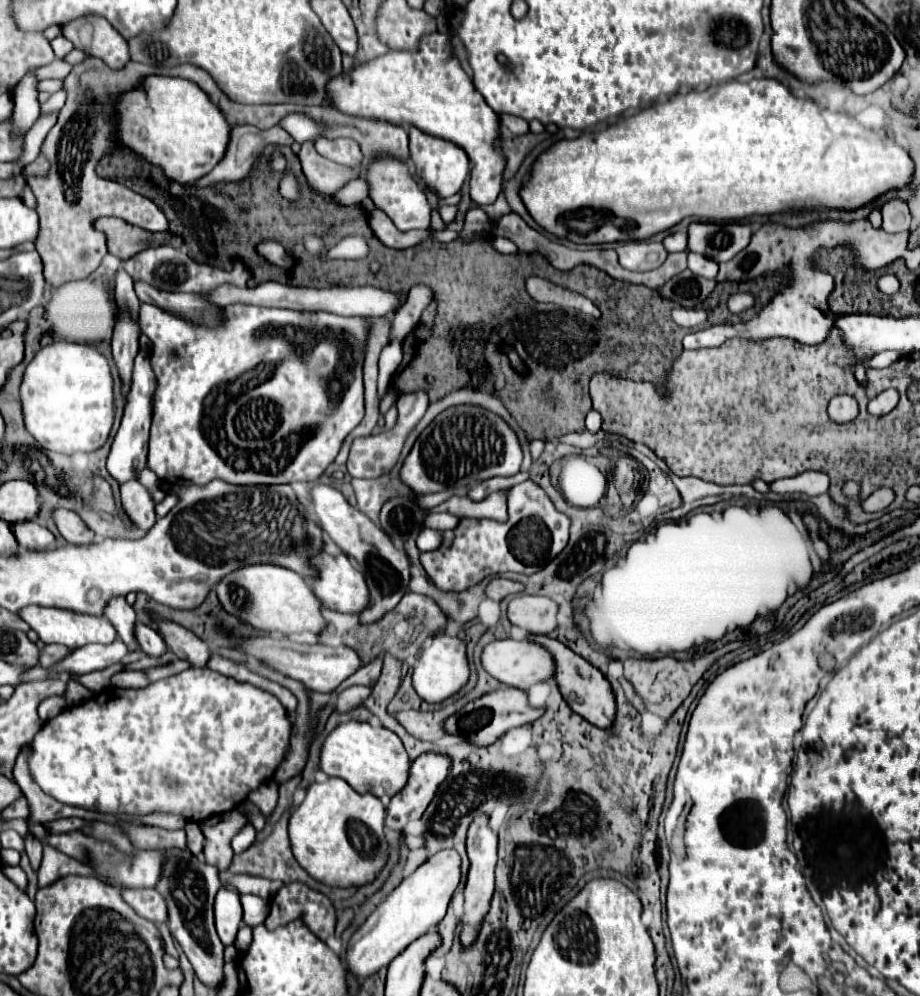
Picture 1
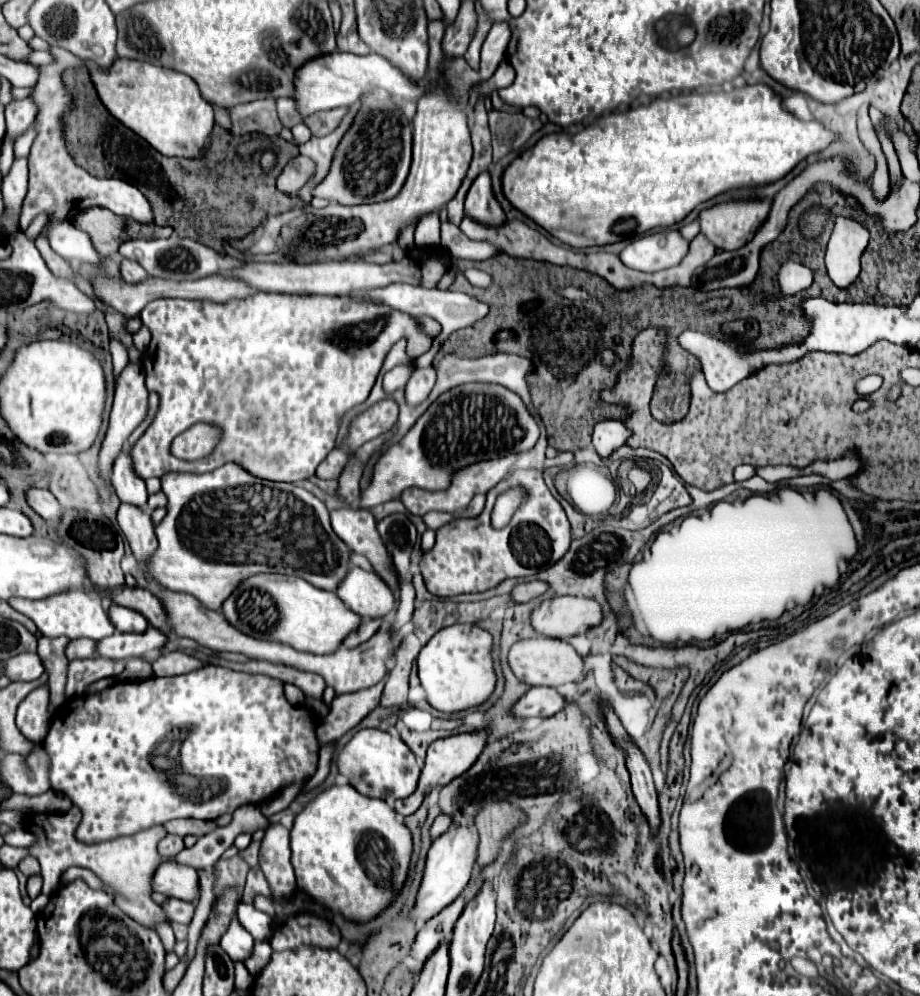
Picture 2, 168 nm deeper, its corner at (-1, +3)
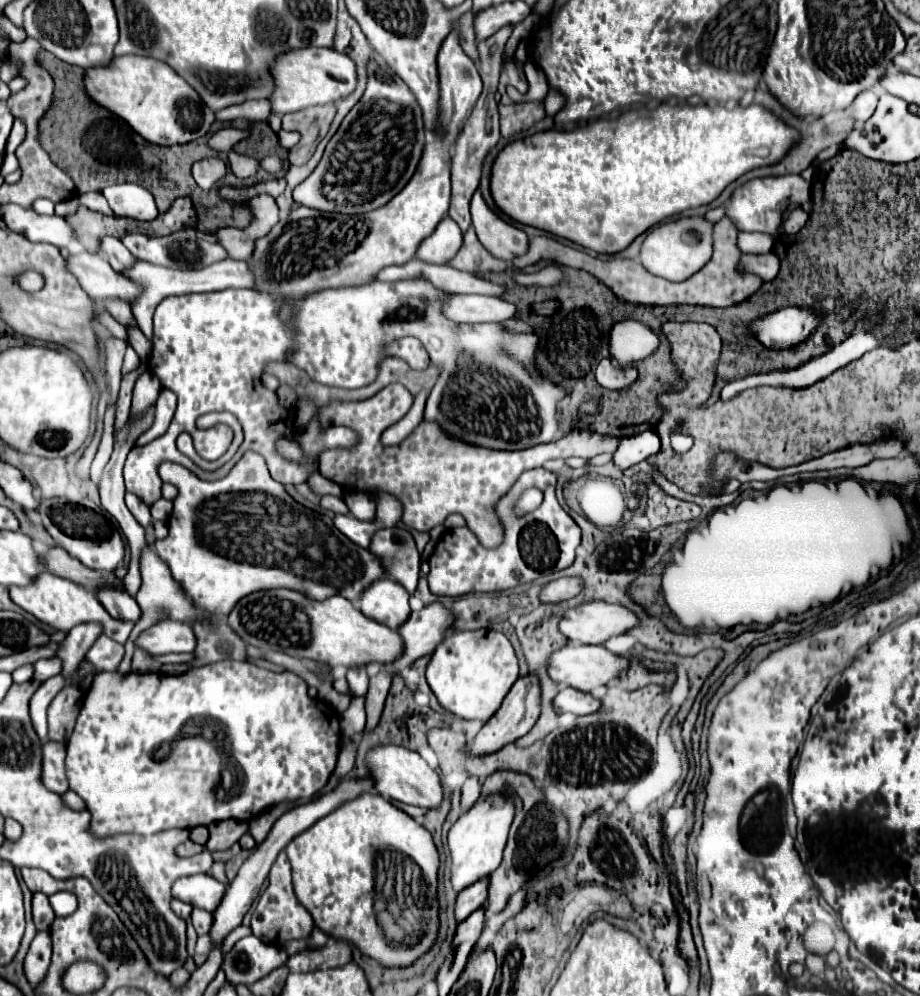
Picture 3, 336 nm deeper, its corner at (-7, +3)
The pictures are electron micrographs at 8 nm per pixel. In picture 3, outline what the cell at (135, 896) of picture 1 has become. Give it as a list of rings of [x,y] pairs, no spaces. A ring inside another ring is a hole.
[[[196,908],[192,910],[192,924],[194,924],[198,936],[208,934],[210,928],[212,928],[212,922],[214,922],[214,918],[212,918],[210,912],[206,912],[206,910],[196,910]]]

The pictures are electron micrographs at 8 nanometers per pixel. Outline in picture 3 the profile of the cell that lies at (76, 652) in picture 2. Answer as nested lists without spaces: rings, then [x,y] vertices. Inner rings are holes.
[[[100,636],[100,638],[94,642],[92,650],[88,650],[86,658],[88,658],[100,672],[104,672],[104,670],[112,672],[112,670],[116,670],[116,668],[120,666],[120,662],[122,662],[122,658],[124,658],[124,644],[118,644],[118,642],[114,642],[112,638],[108,638],[108,636]]]

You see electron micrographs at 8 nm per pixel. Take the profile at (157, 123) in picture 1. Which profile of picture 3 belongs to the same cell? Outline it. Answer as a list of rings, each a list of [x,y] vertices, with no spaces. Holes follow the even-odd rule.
[[[118,56],[110,66],[96,66],[84,72],[84,90],[90,100],[130,124],[144,140],[160,146],[192,142],[208,132],[214,112],[202,98],[164,62],[146,56]]]

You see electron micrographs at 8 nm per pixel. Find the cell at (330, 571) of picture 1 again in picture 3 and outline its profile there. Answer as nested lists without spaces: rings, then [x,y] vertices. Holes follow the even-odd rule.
[[[390,578],[376,580],[358,600],[358,608],[364,616],[398,630],[402,622],[410,616],[410,594],[398,582]]]

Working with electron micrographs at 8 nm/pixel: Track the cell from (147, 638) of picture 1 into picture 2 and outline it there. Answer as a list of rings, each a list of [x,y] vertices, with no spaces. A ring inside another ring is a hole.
[[[114,604],[114,610],[110,610],[110,620],[120,632],[142,634],[148,628],[148,620],[142,614],[134,612],[130,608],[124,608],[124,606],[116,606],[116,604]]]

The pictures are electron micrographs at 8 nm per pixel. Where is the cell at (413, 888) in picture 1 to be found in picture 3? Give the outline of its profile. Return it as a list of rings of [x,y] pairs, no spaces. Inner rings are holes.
[[[490,794],[478,800],[470,810],[466,810],[458,822],[448,832],[448,848],[452,856],[452,886],[454,890],[464,890],[466,886],[478,882],[492,874],[502,862],[502,850],[506,846],[508,830],[514,820],[514,800],[502,794]]]

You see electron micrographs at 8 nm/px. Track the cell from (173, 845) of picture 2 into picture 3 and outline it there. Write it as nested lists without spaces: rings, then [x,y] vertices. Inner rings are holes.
[[[186,840],[184,844],[180,844],[180,846],[176,848],[176,852],[178,852],[180,856],[194,856],[194,854],[200,854],[202,850],[204,850],[204,846],[200,846],[200,844],[192,842],[192,840]]]

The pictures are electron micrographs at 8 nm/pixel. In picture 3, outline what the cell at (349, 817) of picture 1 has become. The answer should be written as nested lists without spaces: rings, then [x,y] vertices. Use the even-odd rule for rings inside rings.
[[[362,794],[362,796],[358,796],[358,798],[354,798],[354,800],[350,800],[350,802],[346,802],[346,804],[342,804],[338,810],[334,810],[332,814],[328,814],[328,816],[324,816],[322,820],[318,820],[312,828],[308,828],[306,832],[302,832],[300,836],[296,836],[288,846],[286,846],[286,854],[288,854],[288,860],[290,860],[290,866],[292,866],[292,884],[294,884],[294,894],[296,894],[296,898],[298,898],[298,902],[310,912],[310,916],[312,916],[312,920],[314,920],[314,926],[316,928],[320,928],[324,934],[328,934],[328,936],[336,936],[336,940],[346,940],[346,942],[352,942],[364,956],[368,956],[368,958],[374,958],[380,966],[384,966],[384,968],[404,968],[404,954],[394,954],[394,950],[392,950],[392,946],[388,946],[388,942],[392,942],[392,944],[402,944],[402,946],[410,946],[410,938],[412,938],[412,934],[414,934],[414,930],[422,930],[424,926],[428,926],[428,924],[432,924],[434,922],[434,918],[436,918],[436,926],[438,926],[438,892],[436,892],[436,898],[432,898],[430,896],[430,890],[438,890],[438,866],[440,866],[440,856],[438,856],[438,850],[436,850],[436,844],[434,844],[434,840],[432,840],[432,834],[424,828],[424,826],[420,826],[414,818],[410,818],[406,812],[402,812],[402,810],[398,810],[396,806],[392,806],[388,800],[384,800],[380,794]],[[372,906],[374,906],[374,910],[376,910],[376,918],[378,918],[378,922],[380,922],[380,926],[384,928],[384,936],[388,938],[380,938],[380,930],[376,930],[376,918],[372,918]]]

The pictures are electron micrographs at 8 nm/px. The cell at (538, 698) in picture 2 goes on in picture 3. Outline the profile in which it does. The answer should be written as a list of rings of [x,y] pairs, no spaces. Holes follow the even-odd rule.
[[[564,688],[556,700],[554,700],[556,712],[564,714],[564,712],[572,712],[576,716],[586,716],[586,714],[594,714],[600,710],[602,702],[598,698],[594,698],[592,694],[580,692],[576,688]]]

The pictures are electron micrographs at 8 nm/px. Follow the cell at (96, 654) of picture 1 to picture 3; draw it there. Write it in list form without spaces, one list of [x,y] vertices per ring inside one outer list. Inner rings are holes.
[[[166,620],[144,630],[144,634],[138,636],[136,646],[148,650],[154,656],[170,652],[194,652],[196,636],[190,624]]]

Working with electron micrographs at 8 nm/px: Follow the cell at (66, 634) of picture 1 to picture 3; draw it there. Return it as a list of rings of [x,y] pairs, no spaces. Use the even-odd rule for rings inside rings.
[[[50,572],[38,574],[28,586],[10,586],[10,598],[20,608],[34,614],[38,620],[42,620],[42,622],[46,622],[46,624],[50,624],[50,626],[54,626],[56,630],[62,630],[62,632],[68,632],[72,626],[78,626],[78,624],[84,624],[84,622],[100,622],[104,626],[106,636],[124,644],[128,640],[132,628],[134,628],[134,622],[112,618],[104,610],[104,606],[100,606],[100,600],[96,598],[96,592],[90,592],[88,588],[84,588],[80,584],[74,584],[72,580],[60,578],[60,576],[50,574]]]

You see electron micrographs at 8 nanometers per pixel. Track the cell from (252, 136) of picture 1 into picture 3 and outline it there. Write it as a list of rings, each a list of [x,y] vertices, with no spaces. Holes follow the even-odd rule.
[[[248,100],[236,106],[228,106],[220,112],[216,112],[216,120],[228,122],[234,118],[246,118],[250,122],[262,122],[270,116],[270,102],[268,100]]]

